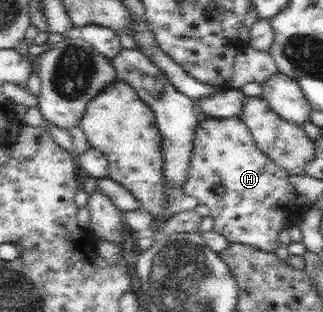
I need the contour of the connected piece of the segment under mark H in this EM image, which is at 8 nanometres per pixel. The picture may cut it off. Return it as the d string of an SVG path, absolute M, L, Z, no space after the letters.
M241 116L208 117L201 121L197 133L186 194L196 197L200 204L210 208L212 217L216 220L216 230L227 236L232 243L246 243L268 252L277 251L281 247L281 233L295 221L297 224L303 222L307 213L299 205L297 183L292 180L292 173L280 167L272 156L258 145L252 128Z

